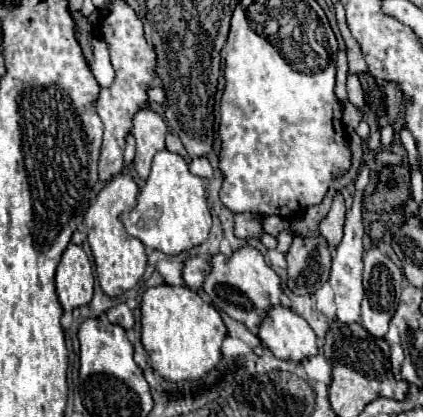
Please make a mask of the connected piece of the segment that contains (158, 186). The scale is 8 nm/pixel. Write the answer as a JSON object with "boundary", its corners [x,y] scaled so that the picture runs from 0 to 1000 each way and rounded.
{"boundary":[[[397,357],[374,362],[359,391],[355,424],[326,463],[326,487],[298,520],[298,554],[326,568],[345,592],[374,597],[392,612],[416,612],[473,588],[501,544],[501,520],[487,482],[482,434],[444,410],[430,372]]]}

